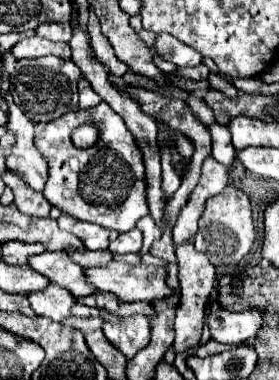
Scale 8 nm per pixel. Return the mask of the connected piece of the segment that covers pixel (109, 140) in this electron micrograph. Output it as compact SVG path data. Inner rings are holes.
M107 102L89 110L63 114L63 118L45 124L45 128L35 134L35 146L49 162L49 180L43 194L65 214L117 232L133 230L137 220L149 214L143 152L139 150L135 136L127 130L123 118L119 118ZM85 122L93 122L99 128L99 140L93 148L79 150L71 142L71 132Z

